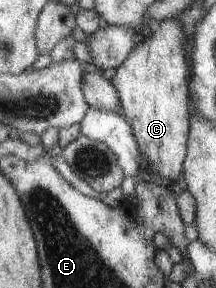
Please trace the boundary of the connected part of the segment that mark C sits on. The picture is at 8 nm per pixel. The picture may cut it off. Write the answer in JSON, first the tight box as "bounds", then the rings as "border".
{"bounds":[109,16,189,183],"border":[[[177,16],[158,23],[124,63],[109,74],[119,97],[121,112],[131,125],[141,155],[141,166],[173,183],[183,174],[189,134],[189,68],[185,62],[188,43],[184,43],[184,39]]]}

